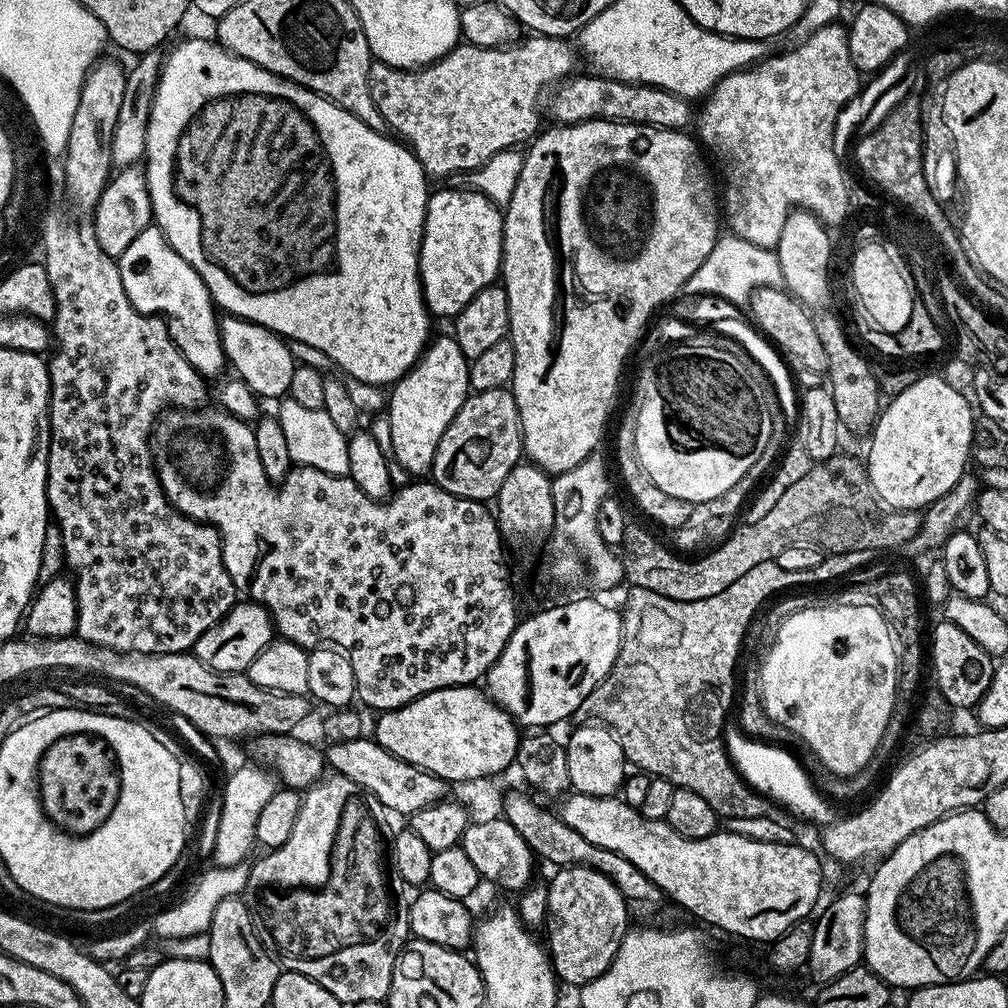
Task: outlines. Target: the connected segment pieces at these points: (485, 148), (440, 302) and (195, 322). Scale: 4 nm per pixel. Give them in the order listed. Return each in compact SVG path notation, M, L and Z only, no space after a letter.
M532 34L529 37L528 41L525 39L523 42L517 42L507 48L479 48L467 42L460 42L457 43L451 52L447 52L445 56L437 60L435 64L429 64L415 70L395 68L389 64L381 64L379 62L372 63L370 66L370 94L372 95L374 106L378 110L378 114L382 114L382 118L387 122L389 129L393 133L397 132L395 135L407 147L411 148L420 165L424 167L425 176L435 178L435 176L456 176L459 172L461 174L474 172L476 169L481 168L487 160L494 158L494 154L515 149L517 146L520 146L523 140L525 142L531 141L541 131L540 95L543 94L544 88L549 87L548 89L551 89L553 86L559 85L561 80L573 75L574 69L572 67L576 64L577 53L574 51L574 48L574 53L572 53L572 48L568 45L569 41L567 39L539 34Z
M463 187L444 188L441 192L433 191L428 197L428 205L426 206L424 237L420 243L420 284L424 288L424 304L428 308L429 313L436 318L439 318L439 316L456 317L464 309L466 302L470 302L470 298L474 298L474 294L478 294L486 286L497 283L498 277L502 272L504 262L504 212L501 205L494 203L493 200L486 198L480 192L473 192L471 187Z
M149 226L126 246L119 256L118 263L122 274L122 286L132 305L143 316L158 316L168 325L168 333L196 371L205 378L211 378L226 368L224 343L220 337L218 309L212 302L212 296L206 290L206 282L200 275L170 246L163 230Z

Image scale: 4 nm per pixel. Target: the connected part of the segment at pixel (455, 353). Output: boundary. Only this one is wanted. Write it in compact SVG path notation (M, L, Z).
M455 335L438 336L429 343L416 365L402 379L391 385L390 395L386 400L388 436L392 439L392 448L390 444L391 459L395 463L397 460L406 471L413 472L416 475L413 477L416 478L423 477L420 476L423 472L424 475L431 473L434 454L438 450L438 442L442 442L442 434L446 434L446 426L450 426L450 422L456 417L458 410L470 395L468 386L469 360L462 354Z

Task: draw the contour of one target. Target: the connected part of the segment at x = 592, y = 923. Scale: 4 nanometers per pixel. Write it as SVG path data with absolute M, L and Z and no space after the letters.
M560 868L557 876L548 884L548 918L546 921L546 948L550 953L552 970L561 981L575 986L589 984L594 978L598 978L614 962L614 958L620 949L620 943L624 941L624 935L630 931L628 924L629 901L606 878L606 874L598 874L596 868Z

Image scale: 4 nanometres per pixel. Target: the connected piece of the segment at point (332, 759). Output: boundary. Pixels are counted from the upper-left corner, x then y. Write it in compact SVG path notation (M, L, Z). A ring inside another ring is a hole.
M374 738L328 744L326 764L335 775L350 778L350 782L358 782L358 786L374 794L374 798L378 798L378 802L382 802L382 806L389 813L401 812L404 818L411 818L418 810L426 810L426 806L437 804L449 795L449 781L430 774L410 762L399 760Z

